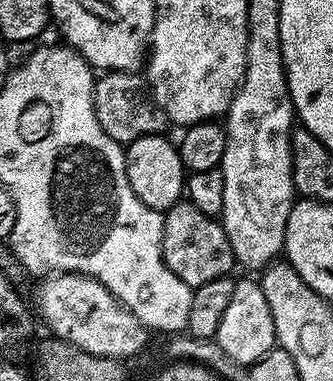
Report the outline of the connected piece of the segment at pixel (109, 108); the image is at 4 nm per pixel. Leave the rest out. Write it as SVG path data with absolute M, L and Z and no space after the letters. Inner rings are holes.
M110 70L101 73L92 84L92 103L94 116L98 116L98 124L102 124L102 132L106 132L110 140L121 144L133 142L142 136L164 134L164 126L169 125L162 108L152 98L147 81L136 72Z

